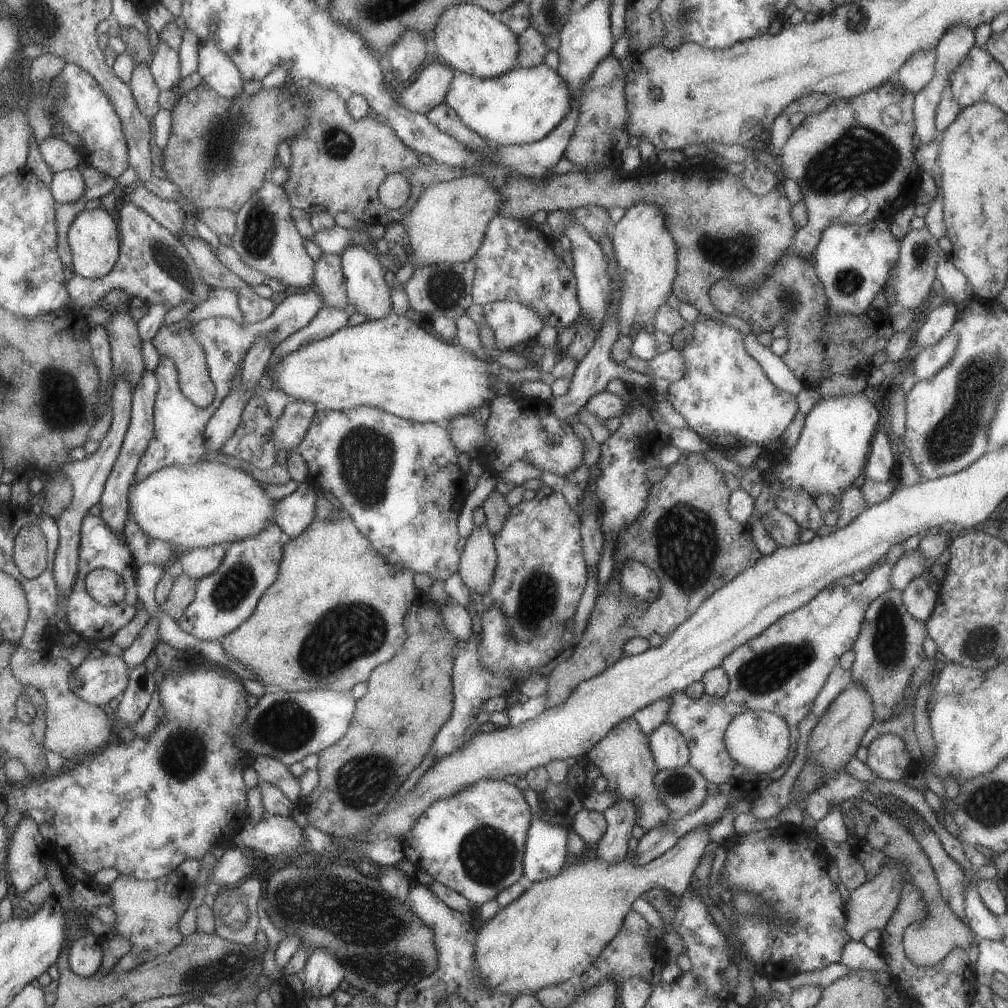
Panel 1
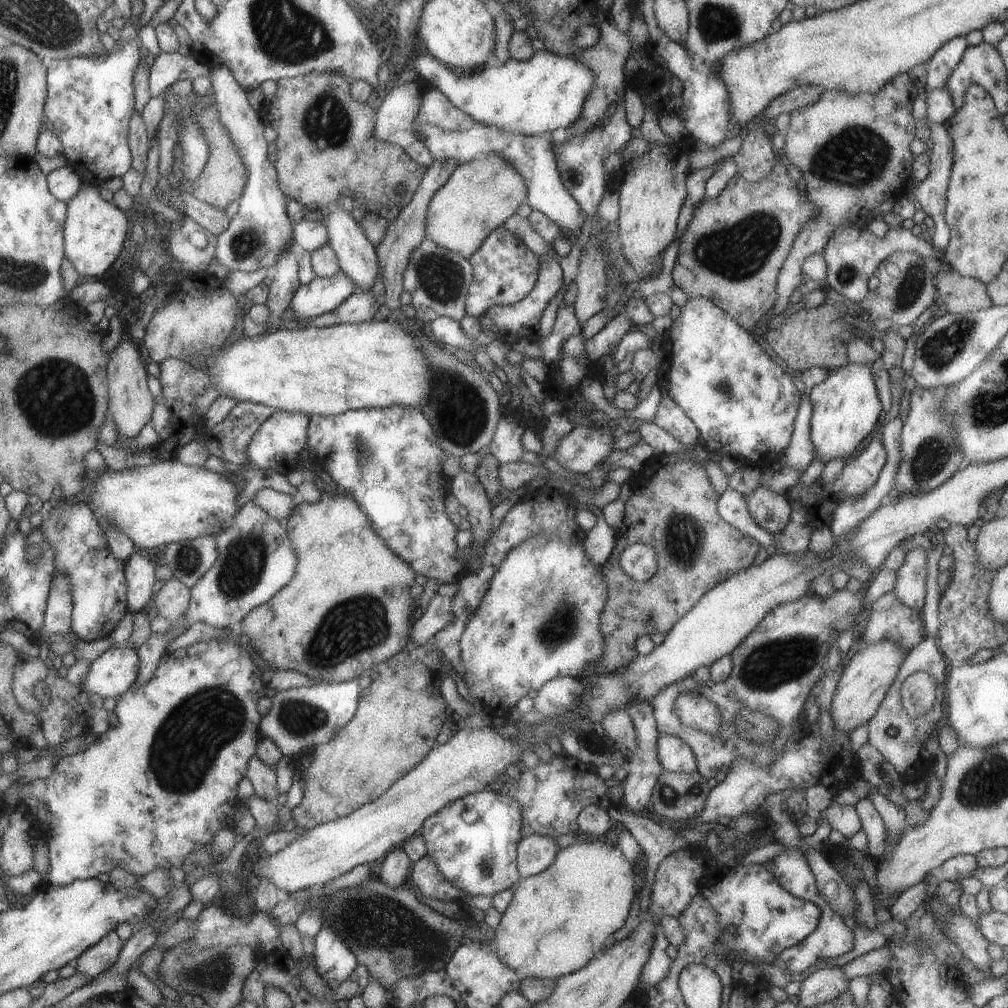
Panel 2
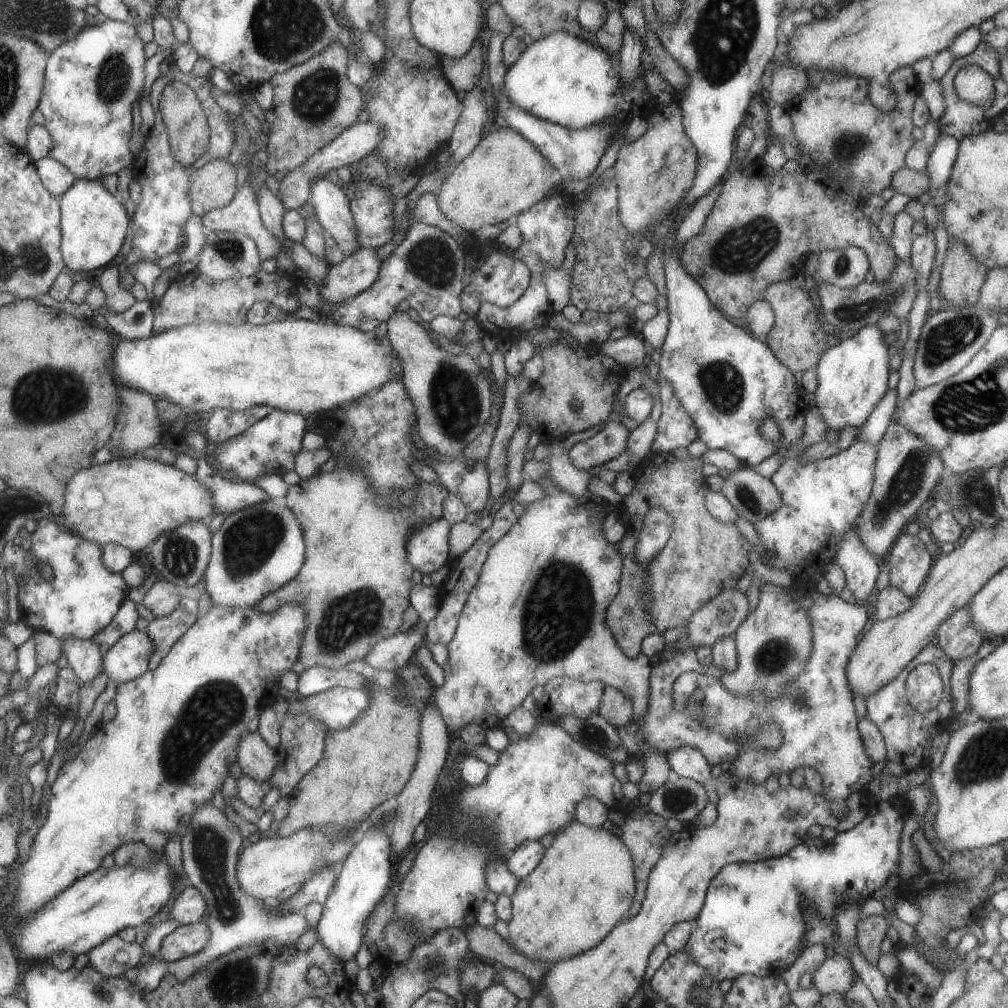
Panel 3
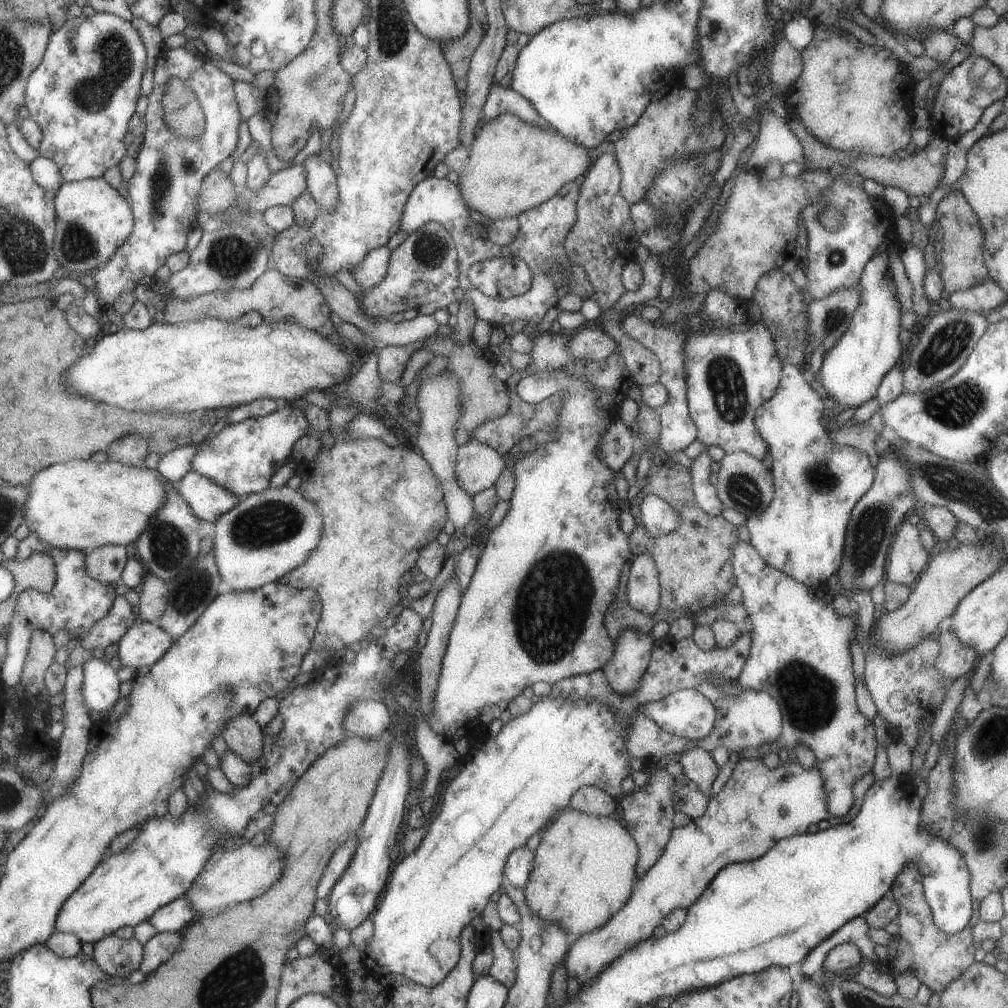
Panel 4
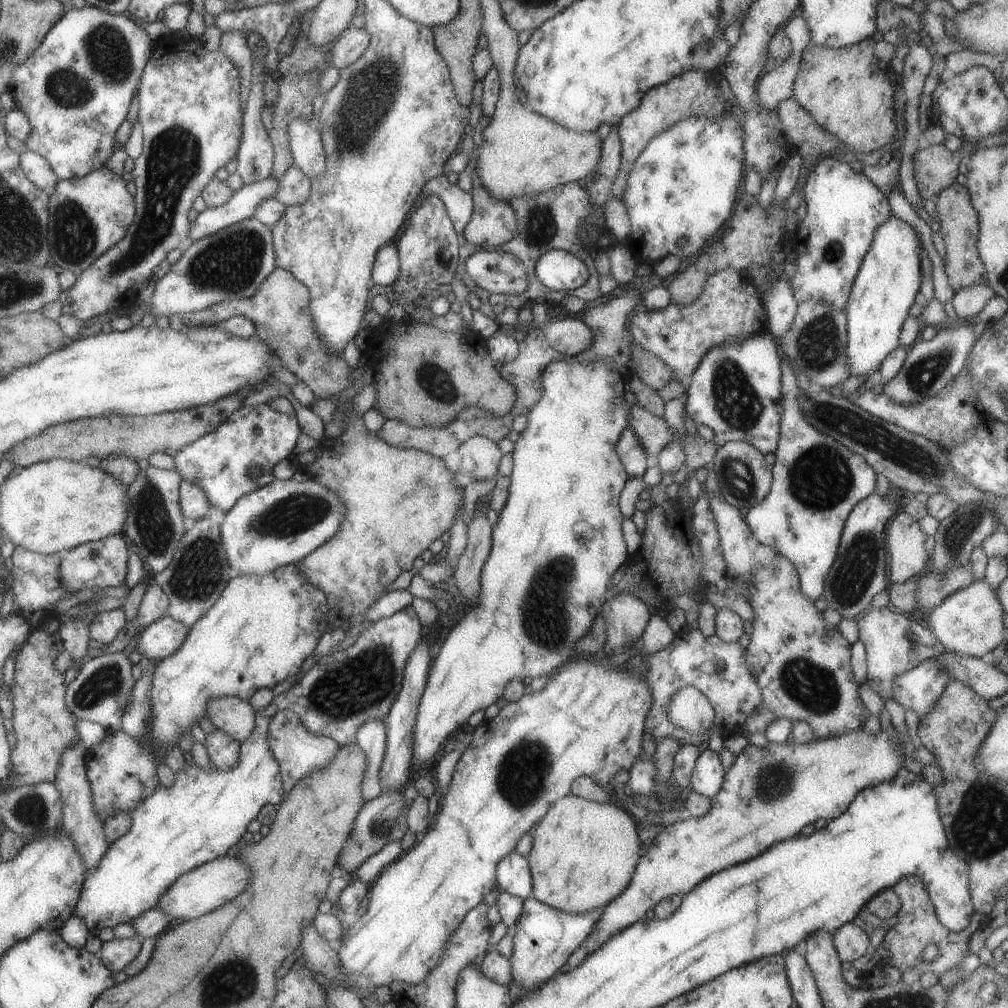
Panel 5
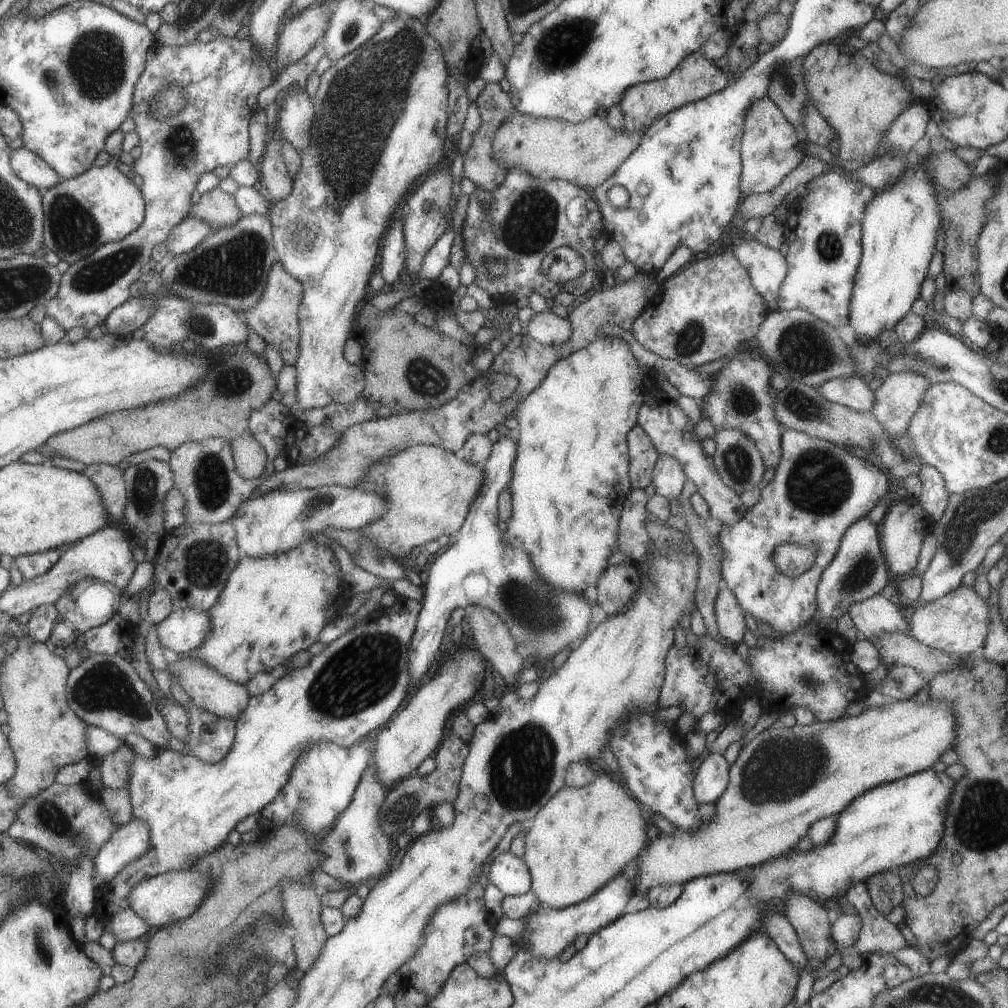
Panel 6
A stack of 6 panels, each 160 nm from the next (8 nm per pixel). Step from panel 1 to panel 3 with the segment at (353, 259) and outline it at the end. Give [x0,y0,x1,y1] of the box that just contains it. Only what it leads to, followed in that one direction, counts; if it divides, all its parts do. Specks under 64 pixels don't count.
[309,176,362,251]

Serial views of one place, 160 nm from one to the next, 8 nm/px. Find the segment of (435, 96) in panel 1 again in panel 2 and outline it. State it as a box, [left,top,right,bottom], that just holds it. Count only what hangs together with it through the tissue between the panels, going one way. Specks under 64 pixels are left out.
[374,81,436,168]

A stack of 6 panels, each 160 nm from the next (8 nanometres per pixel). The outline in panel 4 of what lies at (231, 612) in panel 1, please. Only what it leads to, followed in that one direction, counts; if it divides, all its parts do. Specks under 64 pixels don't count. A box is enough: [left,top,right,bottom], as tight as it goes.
[212,486,322,591]

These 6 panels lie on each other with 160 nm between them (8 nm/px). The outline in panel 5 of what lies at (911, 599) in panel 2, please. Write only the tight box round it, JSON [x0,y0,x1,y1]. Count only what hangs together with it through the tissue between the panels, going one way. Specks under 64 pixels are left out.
[885,510,928,584]

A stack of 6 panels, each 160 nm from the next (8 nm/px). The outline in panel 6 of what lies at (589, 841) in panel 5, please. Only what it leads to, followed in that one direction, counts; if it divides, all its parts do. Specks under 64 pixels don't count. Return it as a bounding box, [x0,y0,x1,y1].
[522,771,652,909]

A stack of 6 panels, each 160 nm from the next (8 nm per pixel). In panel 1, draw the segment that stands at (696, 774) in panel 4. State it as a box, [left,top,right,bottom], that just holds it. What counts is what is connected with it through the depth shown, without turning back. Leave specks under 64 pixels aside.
[648,722,689,769]

